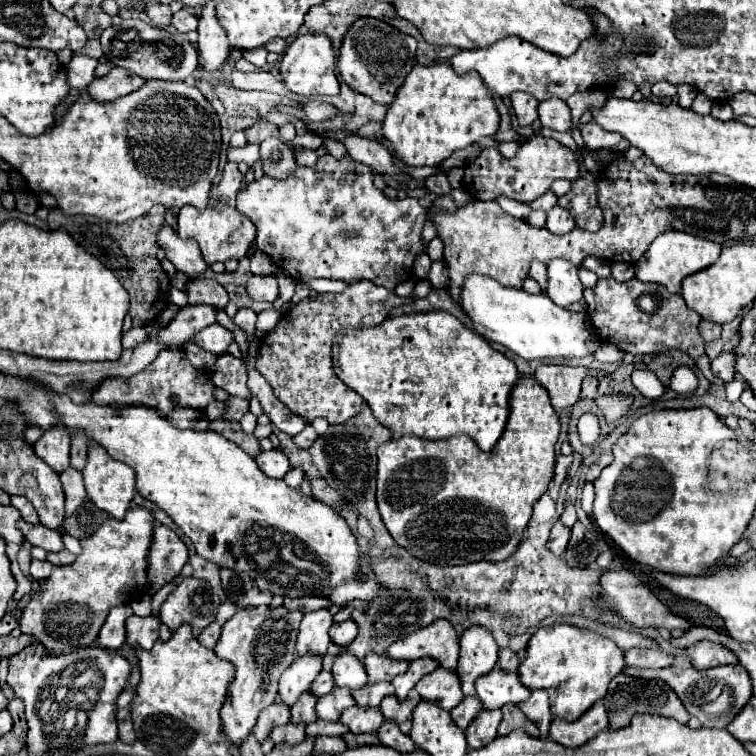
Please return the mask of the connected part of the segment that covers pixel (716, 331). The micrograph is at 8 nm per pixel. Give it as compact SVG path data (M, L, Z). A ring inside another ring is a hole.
M701 321L699 323L699 333L705 341L715 341L721 337L721 325L713 323L713 321Z

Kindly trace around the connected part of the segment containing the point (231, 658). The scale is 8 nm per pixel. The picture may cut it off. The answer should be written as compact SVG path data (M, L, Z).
M283 605L269 611L237 611L225 625L217 641L215 653L235 665L235 681L231 683L229 697L221 707L223 731L225 735L239 745L249 731L253 729L261 709L271 705L277 699L277 683L283 671L295 659L295 641L299 633L301 611L287 611Z

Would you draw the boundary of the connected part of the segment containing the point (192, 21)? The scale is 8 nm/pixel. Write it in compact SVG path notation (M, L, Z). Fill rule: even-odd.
M181 9L173 15L173 27L181 33L189 33L197 29L197 17L191 15L187 9Z

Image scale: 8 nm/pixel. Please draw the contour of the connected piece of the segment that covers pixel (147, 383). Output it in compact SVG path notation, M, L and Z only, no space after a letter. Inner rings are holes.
M165 349L157 355L153 363L149 363L141 373L123 379L123 377L107 377L107 381L101 381L97 391L93 393L93 403L97 405L145 405L155 409L161 415L167 415L175 405L181 407L193 407L193 409L205 409L207 403L211 403L213 397L213 383L205 371L195 369L187 355L177 349Z

